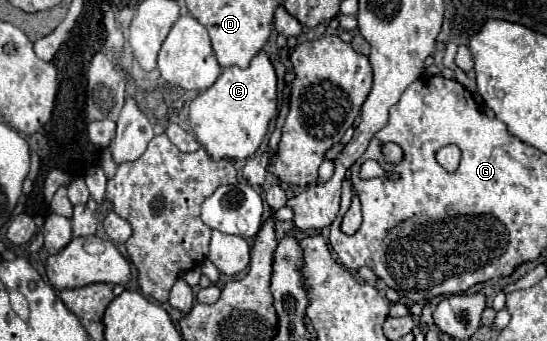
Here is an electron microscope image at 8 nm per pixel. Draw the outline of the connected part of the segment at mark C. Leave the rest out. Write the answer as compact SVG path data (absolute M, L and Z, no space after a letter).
M260 50L248 68L230 66L224 68L218 80L190 104L190 126L198 142L208 150L214 160L220 158L252 158L262 144L270 120L278 112L278 88L276 72L270 62L270 56Z

